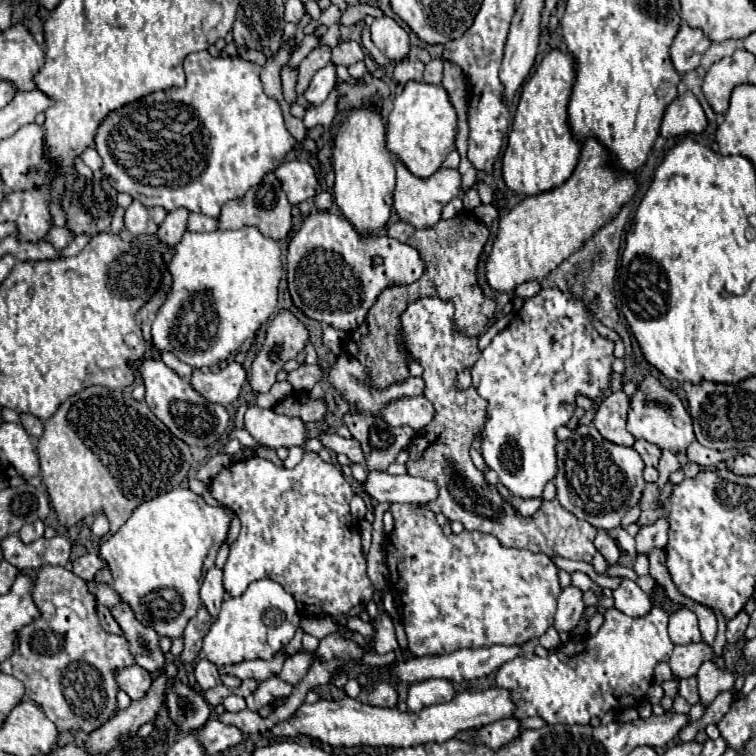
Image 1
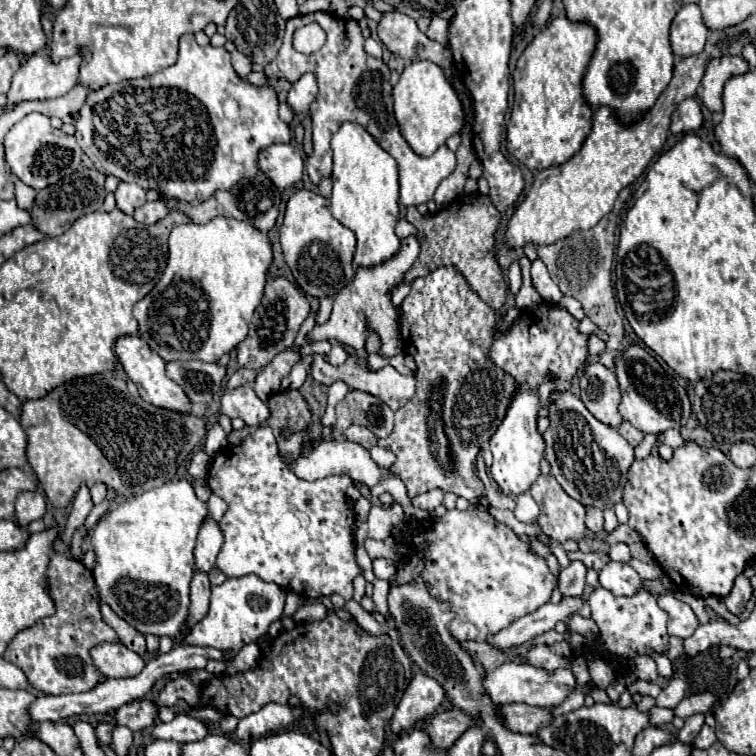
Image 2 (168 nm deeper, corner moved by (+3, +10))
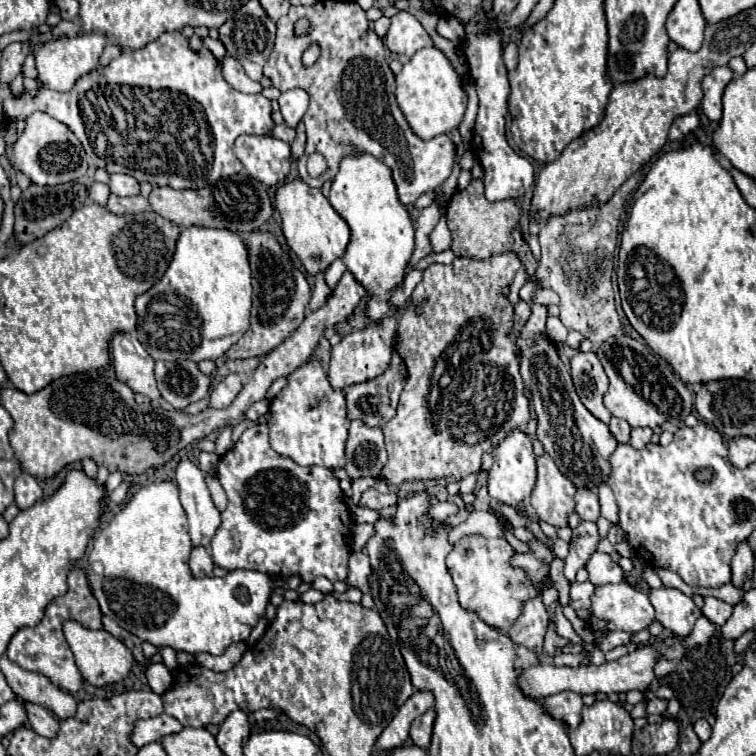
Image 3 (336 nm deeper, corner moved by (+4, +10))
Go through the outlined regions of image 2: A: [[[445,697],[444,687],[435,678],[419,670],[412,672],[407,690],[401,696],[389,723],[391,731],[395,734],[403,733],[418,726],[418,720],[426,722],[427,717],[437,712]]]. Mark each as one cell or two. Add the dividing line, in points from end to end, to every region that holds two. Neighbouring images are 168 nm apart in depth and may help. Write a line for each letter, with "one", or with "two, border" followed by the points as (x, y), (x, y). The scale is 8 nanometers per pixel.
A: one

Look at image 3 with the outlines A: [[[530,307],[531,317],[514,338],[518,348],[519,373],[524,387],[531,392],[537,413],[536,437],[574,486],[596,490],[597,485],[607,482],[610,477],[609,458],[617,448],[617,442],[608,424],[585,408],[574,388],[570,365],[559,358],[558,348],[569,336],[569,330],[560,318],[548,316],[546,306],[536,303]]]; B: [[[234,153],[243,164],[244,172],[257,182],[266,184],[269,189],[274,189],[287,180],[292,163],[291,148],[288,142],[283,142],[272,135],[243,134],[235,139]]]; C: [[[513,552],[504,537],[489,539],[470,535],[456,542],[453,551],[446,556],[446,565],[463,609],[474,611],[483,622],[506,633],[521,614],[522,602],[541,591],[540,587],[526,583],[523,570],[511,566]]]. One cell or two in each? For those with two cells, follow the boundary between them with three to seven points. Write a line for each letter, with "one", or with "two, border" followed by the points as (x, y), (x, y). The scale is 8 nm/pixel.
A: two, border (548, 316), (544, 322), (546, 335), (559, 346)
B: one
C: one

